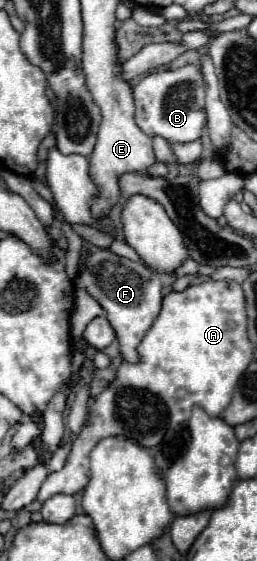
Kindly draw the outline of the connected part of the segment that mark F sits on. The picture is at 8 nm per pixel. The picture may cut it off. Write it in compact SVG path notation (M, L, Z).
M99 250L85 258L85 270L81 270L75 276L75 286L81 286L103 306L109 324L113 326L117 340L121 344L121 356L127 362L137 362L139 360L137 346L161 310L163 300L161 276L157 272L151 272L141 262L127 260L109 250Z

